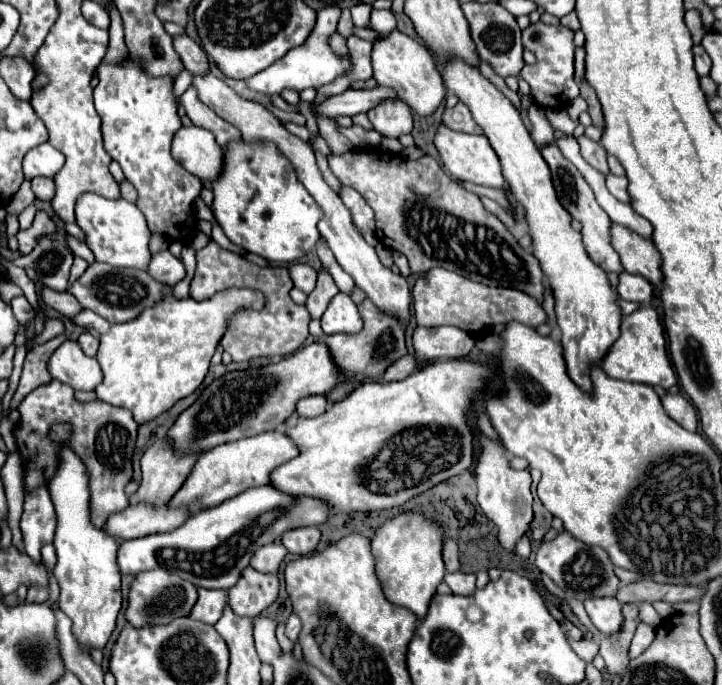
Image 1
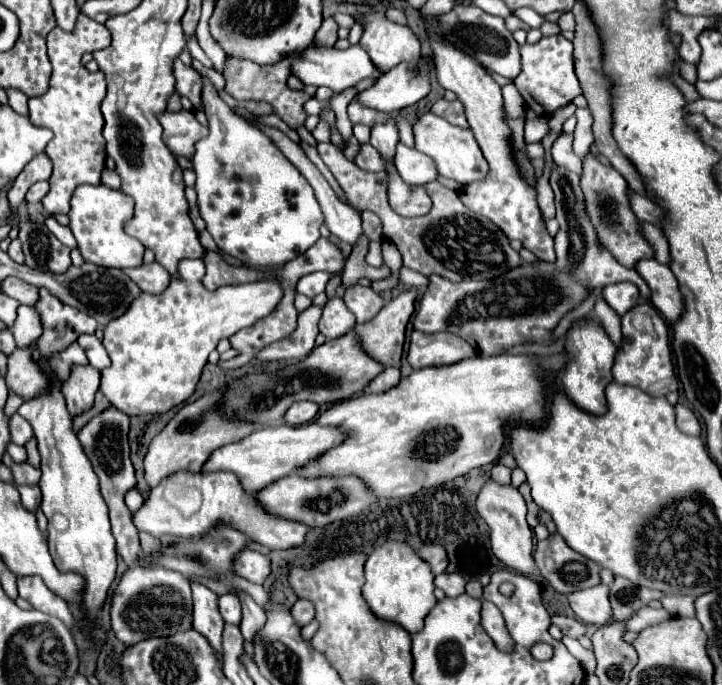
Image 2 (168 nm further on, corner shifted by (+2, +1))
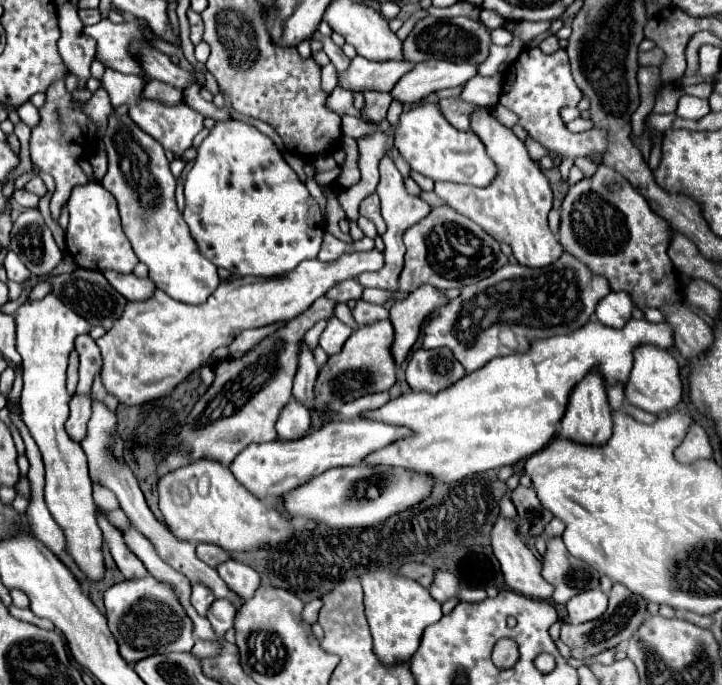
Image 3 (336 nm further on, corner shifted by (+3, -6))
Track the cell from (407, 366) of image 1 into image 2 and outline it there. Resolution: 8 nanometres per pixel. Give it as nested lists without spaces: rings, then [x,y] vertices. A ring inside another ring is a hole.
[[[388,366],[388,368],[378,376],[378,378],[374,378],[374,380],[370,382],[368,390],[370,390],[372,394],[382,394],[382,392],[394,388],[398,382],[400,382],[400,370]]]

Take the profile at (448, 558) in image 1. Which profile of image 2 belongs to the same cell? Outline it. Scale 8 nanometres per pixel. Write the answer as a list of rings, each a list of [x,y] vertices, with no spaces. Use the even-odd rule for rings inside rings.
[[[428,544],[428,546],[422,546],[418,550],[418,556],[422,556],[422,560],[426,560],[426,564],[430,564],[430,568],[436,572],[436,574],[442,574],[448,566],[448,558],[446,558],[446,552],[442,546],[436,546],[436,544]]]

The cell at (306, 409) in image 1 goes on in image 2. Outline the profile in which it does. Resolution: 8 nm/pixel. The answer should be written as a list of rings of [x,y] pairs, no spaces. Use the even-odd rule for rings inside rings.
[[[298,402],[292,404],[284,416],[284,422],[290,426],[300,426],[300,424],[308,424],[310,420],[314,420],[318,414],[318,404],[314,402]]]

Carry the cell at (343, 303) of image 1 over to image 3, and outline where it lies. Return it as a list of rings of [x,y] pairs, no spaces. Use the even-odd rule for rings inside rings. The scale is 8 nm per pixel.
[[[331,317],[329,321],[327,321],[327,327],[325,327],[325,331],[321,333],[321,337],[319,337],[319,345],[327,351],[327,355],[335,355],[337,351],[341,351],[341,347],[343,347],[343,343],[345,343],[345,339],[351,335],[351,327],[349,325],[345,325],[343,321],[339,321],[337,317]]]

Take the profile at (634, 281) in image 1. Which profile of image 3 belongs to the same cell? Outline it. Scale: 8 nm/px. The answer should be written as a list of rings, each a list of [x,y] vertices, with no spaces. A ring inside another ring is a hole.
[[[611,291],[597,303],[595,315],[603,325],[621,329],[631,319],[633,307],[633,299],[627,291]]]

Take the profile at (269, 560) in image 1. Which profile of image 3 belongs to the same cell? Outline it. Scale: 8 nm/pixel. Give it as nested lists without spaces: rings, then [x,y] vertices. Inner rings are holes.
[[[225,561],[217,567],[217,573],[221,575],[221,579],[227,583],[227,587],[231,591],[235,591],[237,595],[241,595],[241,599],[251,599],[255,595],[255,591],[259,589],[259,575],[255,569],[251,569],[245,563],[239,561]]]

